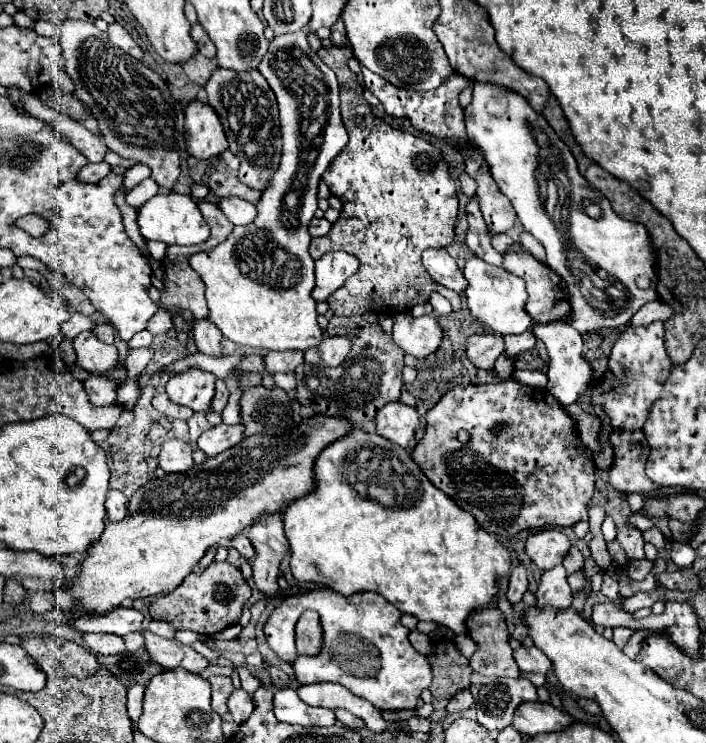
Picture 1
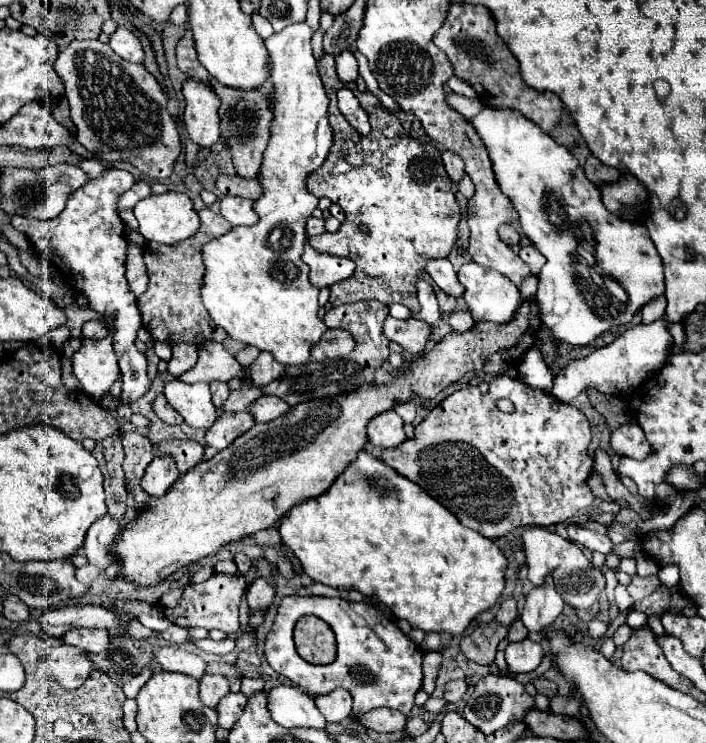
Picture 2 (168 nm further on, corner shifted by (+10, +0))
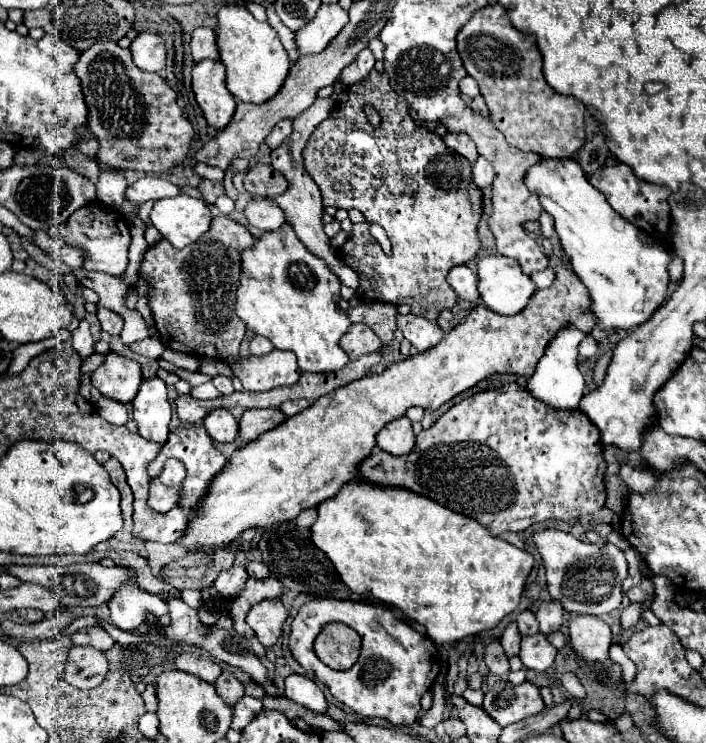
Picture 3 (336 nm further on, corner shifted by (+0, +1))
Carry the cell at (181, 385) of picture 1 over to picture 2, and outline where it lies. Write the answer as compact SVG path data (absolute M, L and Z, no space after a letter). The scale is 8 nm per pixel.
M174 379L164 387L164 395L190 427L208 429L216 421L216 407L212 403L208 383L186 385Z

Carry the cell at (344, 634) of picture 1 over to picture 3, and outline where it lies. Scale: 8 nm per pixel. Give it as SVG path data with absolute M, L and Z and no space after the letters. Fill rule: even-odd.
M320 598L302 604L296 618L292 620L288 648L294 660L306 672L312 672L338 702L346 704L364 718L384 718L396 726L416 722L420 714L420 698L426 690L430 690L442 670L442 656L428 636L422 636L406 622L396 620L386 608L378 604L364 604L354 600ZM326 622L344 622L360 634L362 654L350 670L332 670L316 658L312 642Z

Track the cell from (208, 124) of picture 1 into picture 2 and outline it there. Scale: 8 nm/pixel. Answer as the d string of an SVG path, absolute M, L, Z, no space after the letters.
M186 79L182 83L186 99L184 123L188 135L200 147L212 147L220 139L220 117L218 117L218 95L208 83Z

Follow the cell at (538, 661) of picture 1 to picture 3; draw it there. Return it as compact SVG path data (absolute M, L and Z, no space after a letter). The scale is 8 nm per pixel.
M534 634L534 636L524 636L522 638L518 656L520 656L524 668L544 672L546 668L550 668L554 664L556 652L558 650L546 640L544 634Z

